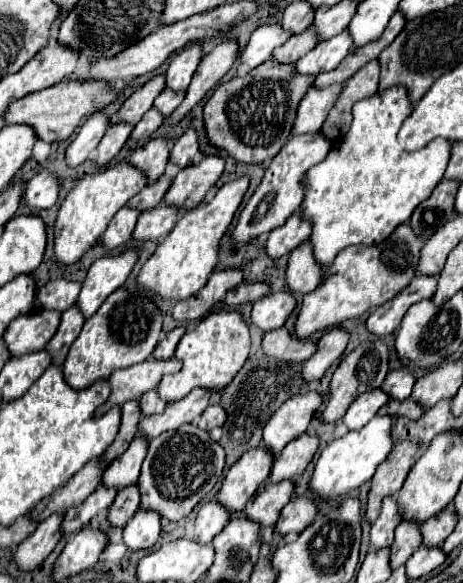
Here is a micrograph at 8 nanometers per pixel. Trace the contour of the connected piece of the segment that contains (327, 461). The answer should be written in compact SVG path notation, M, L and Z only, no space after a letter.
M383 414L383 416L375 416L367 426L363 426L361 430L355 432L347 432L345 436L333 440L331 444L327 444L317 460L313 478L311 478L311 490L317 498L339 498L349 494L351 490L357 490L361 484L369 482L377 470L377 466L389 456L389 452L395 446L393 440L393 426L395 426L393 416Z

